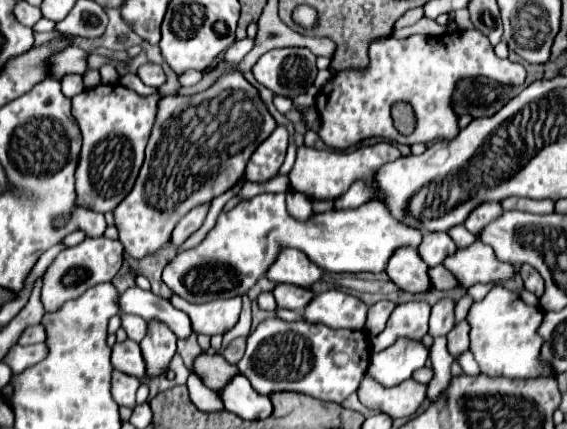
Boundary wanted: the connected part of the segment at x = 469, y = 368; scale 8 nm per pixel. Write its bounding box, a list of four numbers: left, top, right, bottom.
[457,352,481,376]

